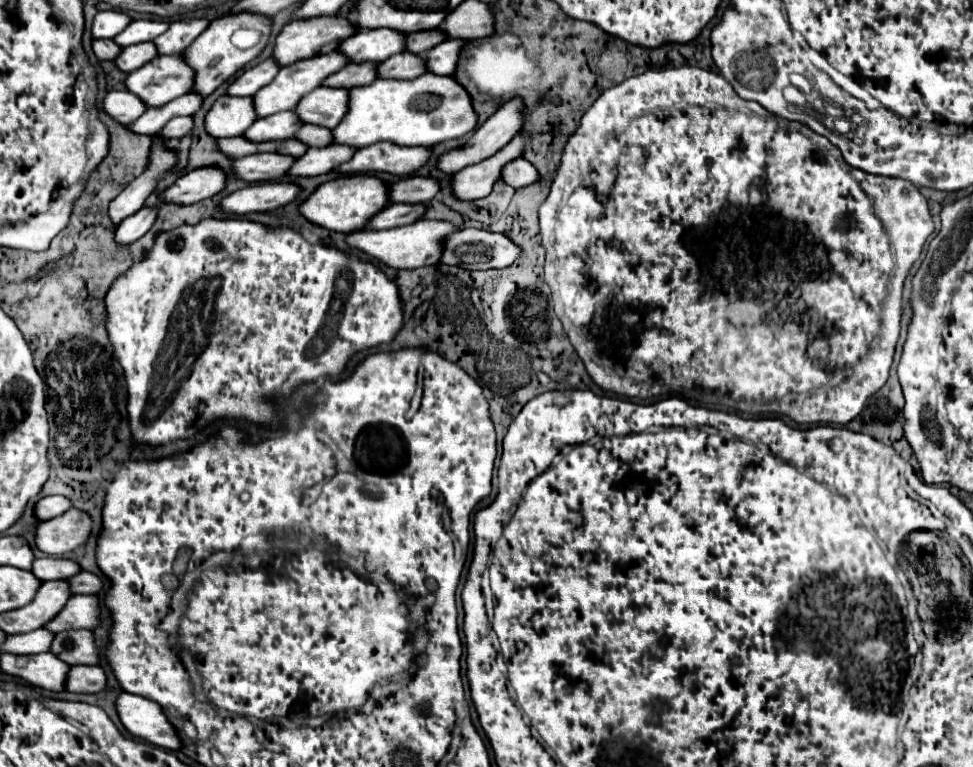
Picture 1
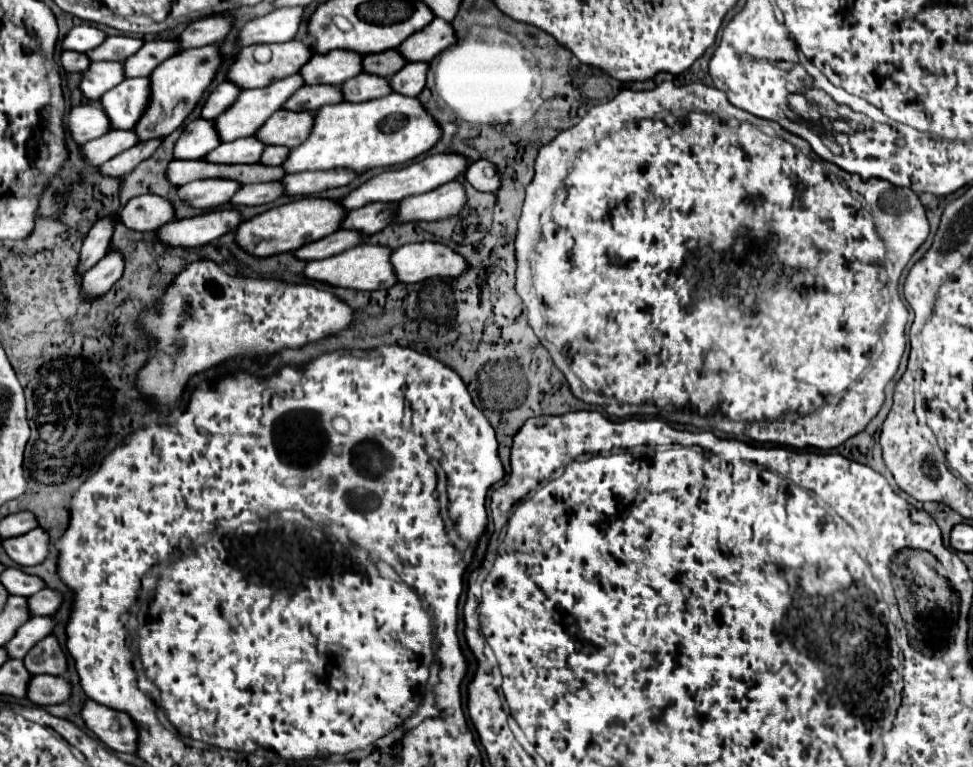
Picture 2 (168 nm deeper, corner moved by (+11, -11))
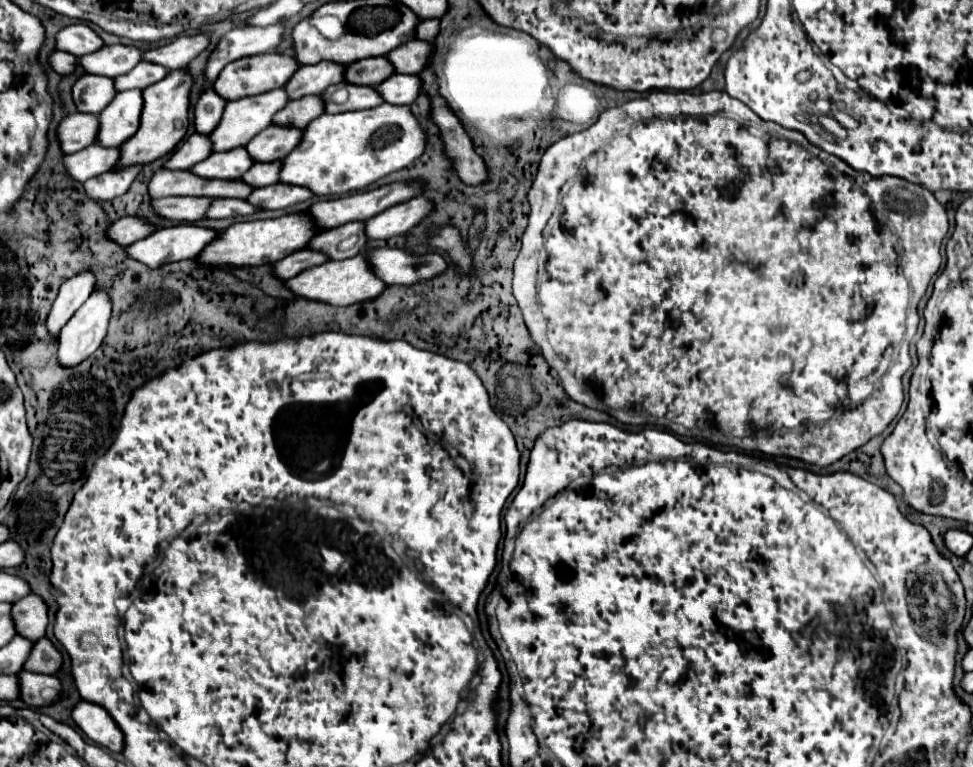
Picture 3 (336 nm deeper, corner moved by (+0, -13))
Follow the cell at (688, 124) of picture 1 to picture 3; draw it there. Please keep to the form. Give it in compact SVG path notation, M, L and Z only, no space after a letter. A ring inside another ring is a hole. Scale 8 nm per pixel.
M654 90L646 96L646 98L636 98L636 100L630 100L626 102L624 106L618 106L618 108L612 108L612 110L606 110L600 114L600 118L584 132L578 132L578 134L570 134L566 138L560 138L558 142L554 142L542 156L540 160L540 168L538 168L538 174L532 182L532 188L528 192L528 200L530 200L530 218L528 218L528 228L522 236L522 250L516 258L516 264L514 264L514 296L522 308L522 314L524 314L524 322L534 338L534 342L540 346L544 358L548 360L548 364L552 366L562 384L564 384L564 390L570 394L570 398L574 398L576 402L588 406L588 408L600 408L600 410L608 410L608 414L612 414L616 420L624 422L624 424L656 424L656 426L664 426L680 436L692 436L692 438L698 438L698 440L704 440L704 442L710 442L710 444L732 444L736 448L742 448L742 450L758 450L758 452L764 452L768 456L790 456L790 458L800 458L804 462L810 462L810 464L818 464L818 466L828 466L836 460L840 460L842 456L846 456L848 452L860 448L862 444L866 444L870 438L882 434L886 430L886 426L896 418L896 414L900 412L900 406L904 402L904 386L902 386L902 376L906 374L906 370L911 368L912 360L909 353L909 346L917 332L920 318L916 316L916 304L924 296L926 292L926 286L932 278L934 272L938 272L940 268L940 244L948 232L948 218L946 218L946 210L944 206L934 198L932 192L920 188L918 184L912 184L904 178L898 178L898 176L878 176L878 178L872 178L870 174L866 172L858 172L858 170L852 170L848 168L840 158L832 156L832 154L826 154L824 150L812 146L808 142L808 138L802 134L802 132L796 132L796 130L786 130L774 122L764 122L762 118L758 118L748 106L744 106L742 102L730 98L726 92L704 92L700 94L691 93L691 91L670 91L670 90ZM876 212L880 216L886 216L886 222L892 222L892 228L896 230L896 234L900 236L900 240L904 242L904 268L900 266L900 256L896 252L896 244L898 244L898 238L894 234L894 230L890 230L890 226L886 226L884 222L880 222L880 218L876 216Z

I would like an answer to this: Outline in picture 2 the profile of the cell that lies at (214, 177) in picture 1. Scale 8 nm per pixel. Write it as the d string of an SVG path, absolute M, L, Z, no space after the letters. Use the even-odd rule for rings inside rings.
M137 196L121 208L119 220L129 230L153 232L173 220L173 206L167 200L161 200L161 196Z

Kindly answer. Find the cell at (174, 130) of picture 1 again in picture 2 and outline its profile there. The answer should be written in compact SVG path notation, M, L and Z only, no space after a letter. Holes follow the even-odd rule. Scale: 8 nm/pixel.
M147 140L147 142L139 142L135 144L133 148L121 152L119 156L111 158L109 162L105 162L103 166L99 166L97 170L101 172L101 176L113 176L113 178L123 178L127 176L129 172L133 172L133 168L137 164L141 164L143 160L147 160L155 150L157 146L161 144L161 140Z

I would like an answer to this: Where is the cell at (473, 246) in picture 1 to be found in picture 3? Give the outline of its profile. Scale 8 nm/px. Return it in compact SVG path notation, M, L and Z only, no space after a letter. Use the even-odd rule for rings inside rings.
M376 248L366 254L368 260L372 258L374 270L380 274L380 278L384 278L388 286L390 284L412 286L418 282L428 282L448 268L444 258L436 252L418 256L402 248Z

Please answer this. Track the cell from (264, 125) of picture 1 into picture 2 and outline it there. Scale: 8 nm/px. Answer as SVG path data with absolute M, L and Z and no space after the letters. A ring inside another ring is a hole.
M249 136L219 144L205 156L205 160L211 164L255 164L263 150L265 144L261 144L255 136Z

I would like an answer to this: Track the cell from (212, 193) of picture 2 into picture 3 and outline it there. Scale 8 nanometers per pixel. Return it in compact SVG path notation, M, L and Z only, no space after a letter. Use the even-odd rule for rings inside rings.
M170 196L170 198L160 198L154 200L152 206L154 210L170 220L178 222L196 222L202 220L208 208L212 206L216 198L198 198L198 196Z

